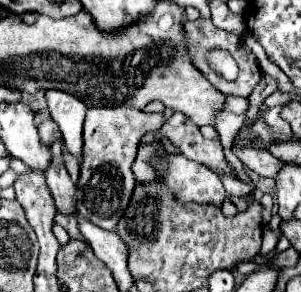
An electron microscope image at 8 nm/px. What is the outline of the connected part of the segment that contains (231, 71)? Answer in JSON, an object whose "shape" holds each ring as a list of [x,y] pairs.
{"shape":[[[209,53],[209,61],[215,63],[215,69],[219,69],[219,73],[221,73],[223,77],[227,77],[227,79],[231,79],[231,81],[237,79],[239,67],[237,67],[237,63],[235,63],[235,59],[233,59],[231,55],[225,55],[225,53],[213,55],[213,53]]]}

